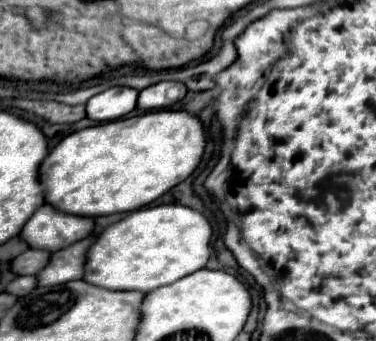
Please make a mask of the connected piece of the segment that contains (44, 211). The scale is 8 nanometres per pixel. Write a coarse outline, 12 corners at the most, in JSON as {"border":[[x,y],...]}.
{"border":[[42,205],[22,227],[54,253],[92,235],[94,219]]}

